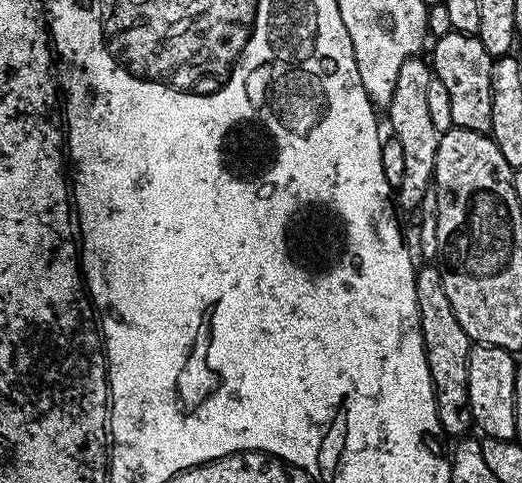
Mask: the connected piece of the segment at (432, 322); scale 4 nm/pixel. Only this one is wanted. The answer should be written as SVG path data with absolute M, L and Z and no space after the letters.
M424 264L416 272L416 299L418 300L418 316L420 331L424 341L424 351L428 361L428 371L432 377L432 391L436 397L436 415L440 421L440 429L452 440L459 440L473 429L472 409L468 407L470 400L470 352L473 339L462 332L462 324L458 324L458 316L450 308L450 299L446 297L446 288L442 288L440 266Z

